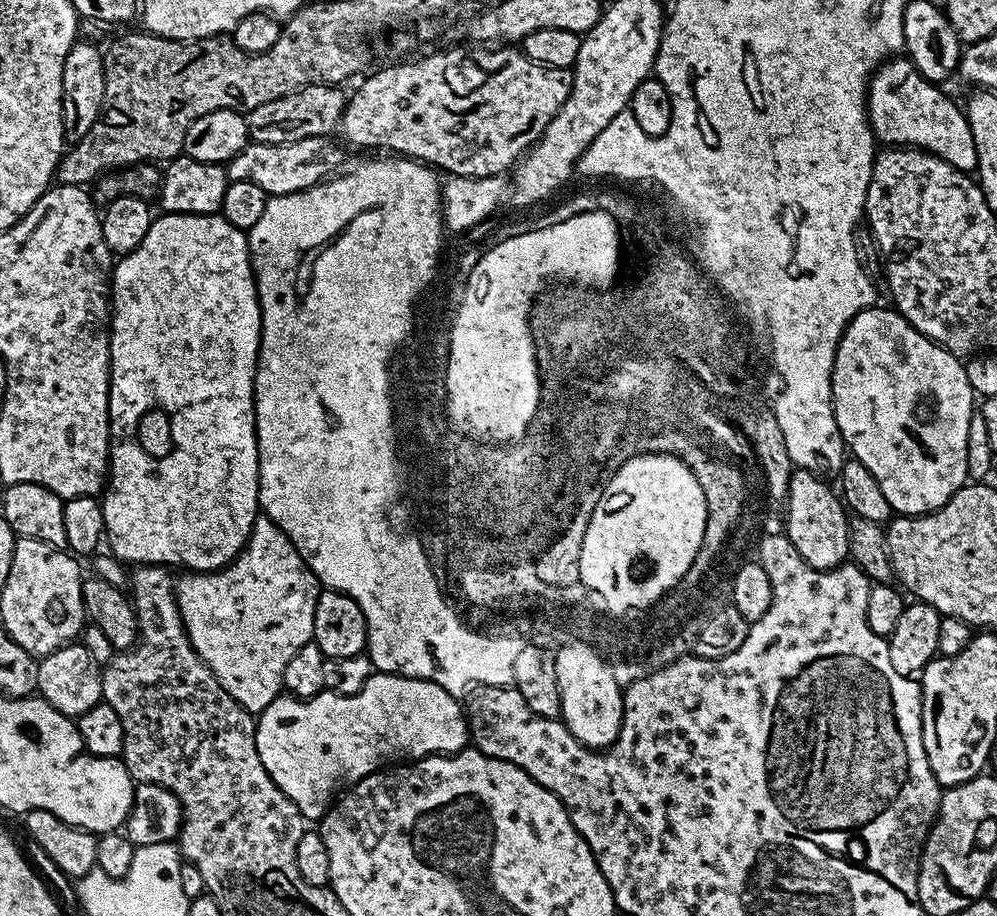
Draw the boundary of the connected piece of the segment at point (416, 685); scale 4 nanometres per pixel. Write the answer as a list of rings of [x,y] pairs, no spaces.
[[[374,674],[368,679],[366,686],[362,686],[362,690],[358,690],[358,694],[350,694],[349,696],[339,696],[325,690],[319,696],[311,696],[309,700],[298,700],[291,694],[281,694],[276,697],[274,702],[270,702],[270,706],[266,706],[264,711],[259,713],[256,720],[256,749],[262,758],[262,766],[266,766],[270,778],[298,806],[298,810],[304,815],[305,821],[308,822],[323,820],[325,812],[345,789],[357,784],[362,778],[380,771],[381,768],[395,766],[401,762],[421,760],[423,756],[439,756],[460,752],[469,743],[469,740],[465,709],[457,697],[450,695],[444,689],[443,684],[435,684],[433,680],[415,680],[409,676],[394,676],[391,674]]]

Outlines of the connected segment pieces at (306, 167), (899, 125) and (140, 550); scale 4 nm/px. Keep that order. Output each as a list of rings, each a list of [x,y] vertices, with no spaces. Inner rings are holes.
[[[318,136],[276,145],[249,142],[233,160],[228,161],[226,165],[228,179],[254,182],[254,186],[262,186],[262,190],[269,196],[285,196],[301,192],[315,184],[323,184],[345,167],[343,166],[345,149],[332,140],[334,139],[328,136]]]
[[[908,58],[893,59],[883,66],[877,67],[868,81],[866,93],[866,107],[868,110],[868,125],[872,127],[872,134],[884,146],[907,146],[918,148],[932,155],[942,158],[959,172],[971,173],[977,167],[977,154],[974,135],[968,125],[967,115],[951,100],[944,96],[943,87],[937,86],[915,68]]]
[[[164,212],[153,219],[146,238],[132,252],[121,255],[115,261],[112,270],[112,294],[110,297],[110,358],[112,367],[108,378],[108,434],[110,437],[110,475],[106,480],[106,491],[102,496],[104,506],[104,531],[107,533],[106,544],[111,555],[128,566],[173,566],[185,564],[185,569],[192,572],[217,572],[233,560],[246,546],[252,533],[260,506],[260,463],[256,445],[256,359],[260,356],[260,299],[256,293],[256,277],[252,274],[252,256],[248,253],[248,237],[245,229],[236,228],[223,214],[182,214],[181,212]]]

